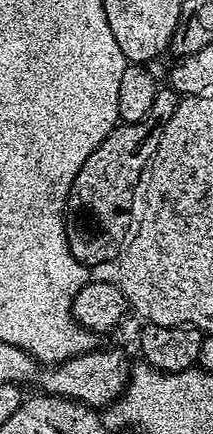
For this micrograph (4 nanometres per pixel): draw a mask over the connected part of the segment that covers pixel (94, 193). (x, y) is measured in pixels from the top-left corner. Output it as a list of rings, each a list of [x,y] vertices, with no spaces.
[[[169,87],[159,88],[156,103],[143,121],[119,123],[114,130],[84,159],[84,167],[70,188],[71,198],[82,209],[67,208],[66,238],[72,255],[84,267],[102,265],[105,261],[113,262],[121,254],[126,244],[126,231],[130,228],[130,206],[134,204],[136,179],[140,179],[142,170],[150,164],[152,155],[160,143],[160,135],[172,119],[180,97]]]

